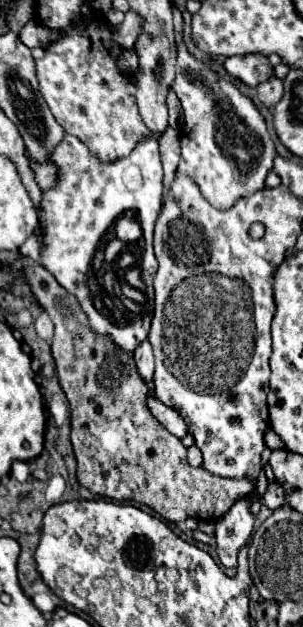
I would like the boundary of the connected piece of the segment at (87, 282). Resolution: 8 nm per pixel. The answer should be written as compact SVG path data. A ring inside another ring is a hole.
M66 135L52 151L50 161L58 165L60 181L50 191L44 191L38 227L44 225L46 231L40 237L36 229L20 247L20 253L46 267L56 281L78 299L96 333L112 339L112 343L126 353L134 353L134 349L148 337L154 307L152 279L158 261L152 251L152 233L162 207L164 175L158 141L154 137L144 137L128 157L104 163L92 155L80 139ZM122 215L132 215L140 223L142 239L136 243L120 243L116 239L114 223ZM106 249L118 251L108 259ZM130 269L140 271L138 289L132 289L126 279Z

